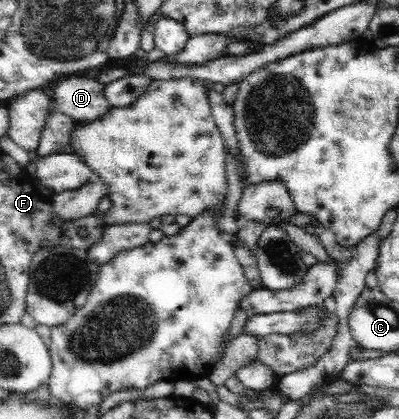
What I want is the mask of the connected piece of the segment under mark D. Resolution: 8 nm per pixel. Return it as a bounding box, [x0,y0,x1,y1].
[51,76,111,124]

